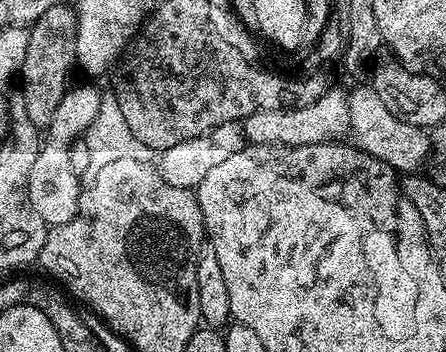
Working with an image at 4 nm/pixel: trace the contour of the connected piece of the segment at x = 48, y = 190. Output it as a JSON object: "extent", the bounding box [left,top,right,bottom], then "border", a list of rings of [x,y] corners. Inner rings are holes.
{"extent":[29,85,103,227],"border":[[[76,85],[66,89],[63,99],[59,99],[59,111],[55,111],[55,119],[51,119],[47,126],[47,133],[53,137],[46,136],[42,140],[41,150],[35,155],[35,163],[31,163],[29,176],[31,207],[35,207],[35,215],[39,215],[39,219],[43,219],[49,227],[71,223],[71,219],[75,219],[83,181],[71,167],[69,143],[70,139],[80,138],[89,130],[103,100],[103,93],[95,86]]]}

